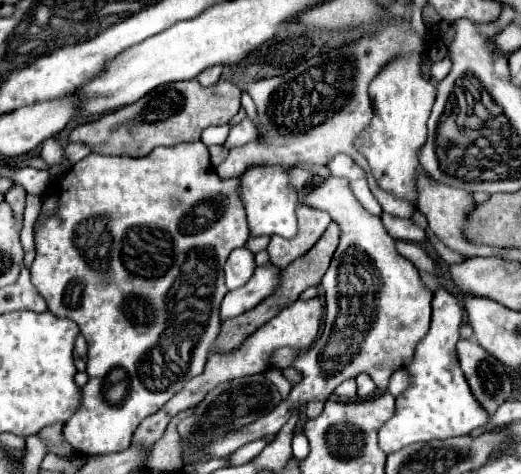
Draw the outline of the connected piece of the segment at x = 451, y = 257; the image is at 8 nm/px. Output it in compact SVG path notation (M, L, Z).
M427 227L425 233L437 254L449 265L460 263L466 259L464 256L450 250L442 242L440 242L430 228Z

